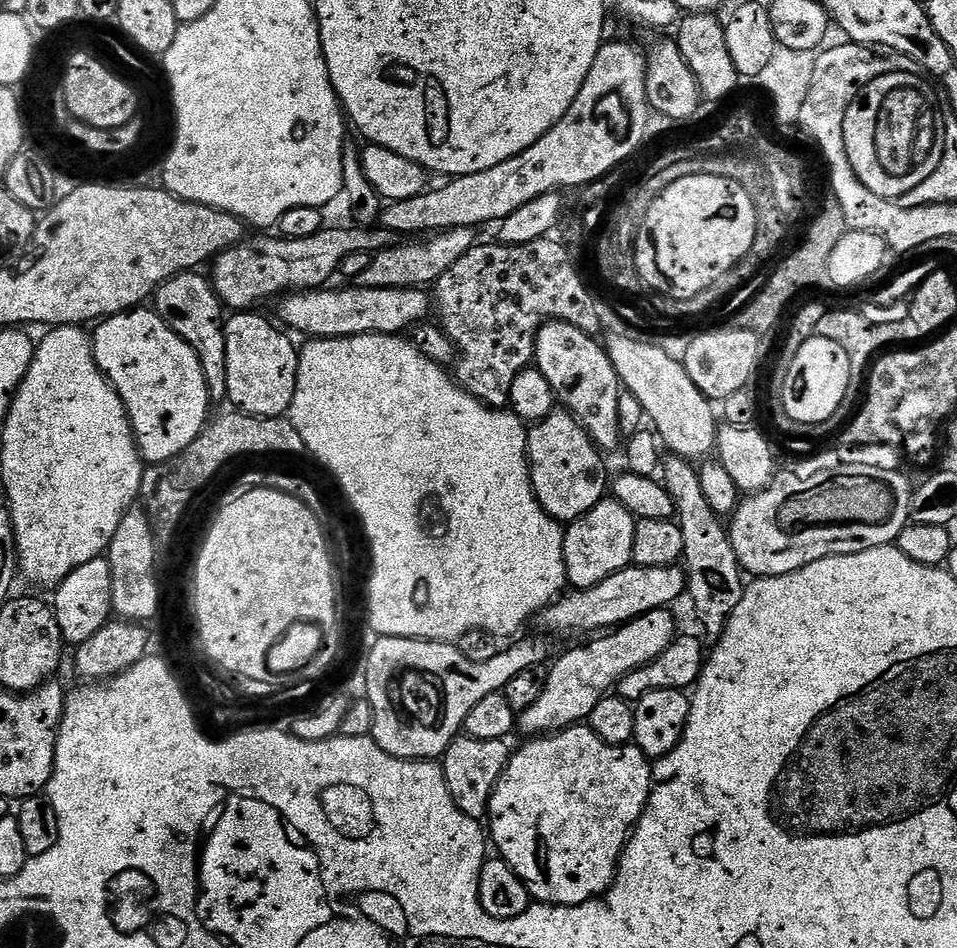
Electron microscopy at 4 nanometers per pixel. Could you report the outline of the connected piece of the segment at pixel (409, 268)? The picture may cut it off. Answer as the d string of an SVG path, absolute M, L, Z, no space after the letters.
M449 228L447 232L437 232L427 238L416 238L411 242L395 244L393 248L387 248L375 253L362 273L358 284L362 288L424 288L435 285L436 279L462 254L466 254L478 243L477 229L474 228Z

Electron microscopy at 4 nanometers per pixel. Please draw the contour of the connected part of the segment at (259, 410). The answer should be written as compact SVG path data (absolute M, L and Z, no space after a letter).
M240 310L224 321L228 387L226 400L232 403L233 409L247 416L284 416L292 406L298 382L300 354L297 345L292 345L293 337L283 327L275 328L266 317L258 313L256 310Z

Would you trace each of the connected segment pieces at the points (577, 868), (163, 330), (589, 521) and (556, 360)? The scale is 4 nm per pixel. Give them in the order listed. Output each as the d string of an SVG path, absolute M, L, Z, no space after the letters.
M573 726L562 728L559 732L545 734L529 739L520 749L513 751L508 758L508 765L504 767L504 773L498 778L498 782L492 791L492 797L488 803L488 815L486 817L486 828L490 833L490 844L497 848L499 859L505 860L522 878L529 897L533 901L542 904L561 904L566 906L578 906L591 900L597 899L608 891L612 881L616 879L616 868L620 865L620 855L628 844L628 837L632 835L632 829L642 818L646 810L646 802L652 793L652 764L650 757L637 748L635 743L630 744L607 744L594 734L594 730L587 726Z
M148 306L106 316L91 333L92 353L100 371L120 396L132 423L136 448L145 465L162 466L174 458L209 423L210 397L194 350Z
M611 498L598 501L589 512L571 521L564 533L567 583L576 590L598 586L598 582L610 578L610 574L629 567L632 564L636 521L626 506Z
M546 320L536 335L534 364L546 374L546 382L550 382L557 401L588 431L596 447L608 453L622 444L618 426L618 398L622 385L605 345L596 339L593 333L570 326L565 320Z

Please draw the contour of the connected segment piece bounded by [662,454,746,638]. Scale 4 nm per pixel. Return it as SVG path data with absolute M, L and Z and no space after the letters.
M669 455L662 464L662 483L674 502L675 519L682 530L682 567L688 574L687 595L692 596L692 608L705 634L718 638L724 633L730 614L734 614L734 606L742 602L746 587L732 540L728 537L725 521L716 515L710 502L706 502L706 494L702 494L700 473L689 461L682 456Z

